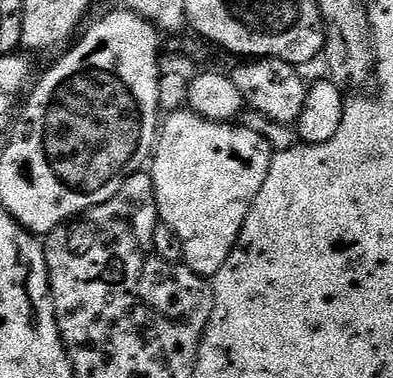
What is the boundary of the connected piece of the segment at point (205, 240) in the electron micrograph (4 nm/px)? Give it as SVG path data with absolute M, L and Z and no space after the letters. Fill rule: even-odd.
M187 108L173 110L165 118L168 119L160 126L150 167L156 212L159 221L168 226L175 236L183 265L195 274L215 276L222 264L226 264L236 244L252 197L258 192L268 170L270 150L258 132L250 132L250 128L243 124L211 122Z

